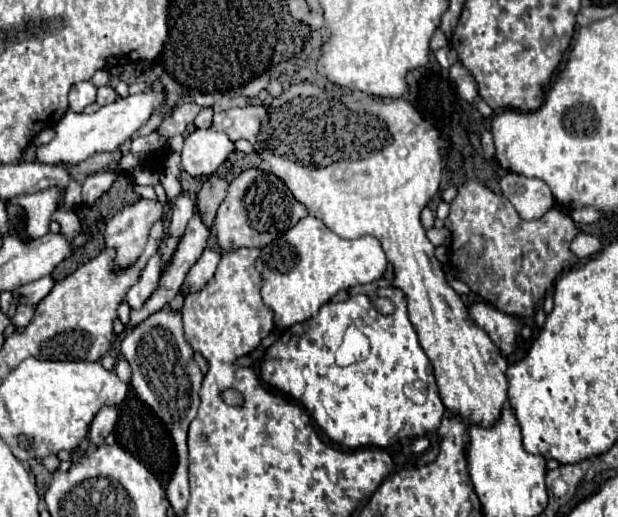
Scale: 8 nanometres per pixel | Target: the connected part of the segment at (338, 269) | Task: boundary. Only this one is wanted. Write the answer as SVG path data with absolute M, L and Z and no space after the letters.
M316 216L302 218L284 236L262 248L256 260L256 268L264 278L262 300L274 310L278 328L290 328L318 314L318 308L340 290L380 280L386 266L386 254L374 236L346 240L326 228Z

